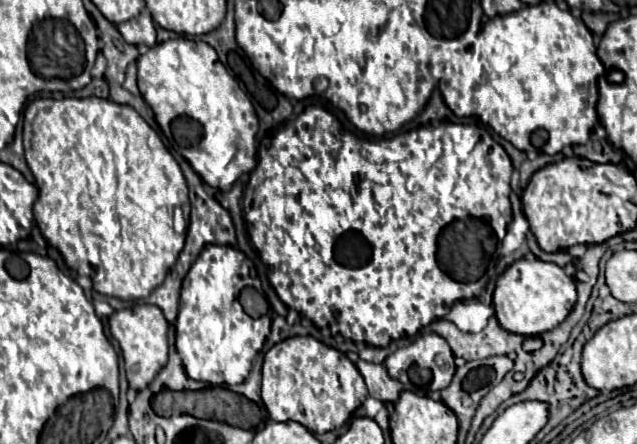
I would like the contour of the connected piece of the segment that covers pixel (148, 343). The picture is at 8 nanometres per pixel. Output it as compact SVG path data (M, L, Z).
M143 303L143 305L115 311L108 318L108 323L111 335L119 341L121 353L125 353L123 361L125 361L129 387L135 391L145 389L167 363L167 329L169 329L167 319L163 317L159 307Z

